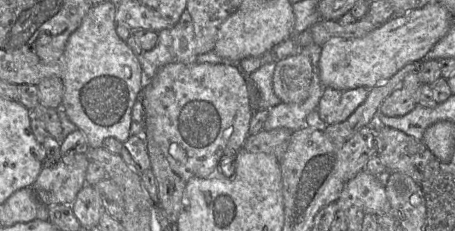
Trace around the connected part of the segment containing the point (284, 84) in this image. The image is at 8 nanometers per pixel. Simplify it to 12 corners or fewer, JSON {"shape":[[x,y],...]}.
{"shape":[[303,54],[276,62],[273,90],[282,103],[301,103],[312,82]]}

